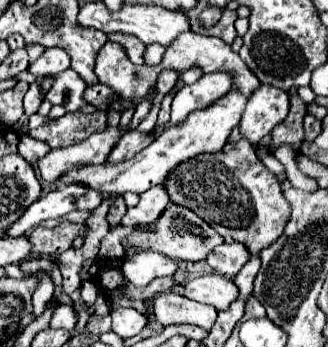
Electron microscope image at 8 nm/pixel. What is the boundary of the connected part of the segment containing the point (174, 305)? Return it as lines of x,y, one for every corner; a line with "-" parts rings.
177,292
157,294
151,300
153,316
159,324
195,324
205,330
213,328
213,322
217,320
217,310
213,306
205,306
199,302
193,302

